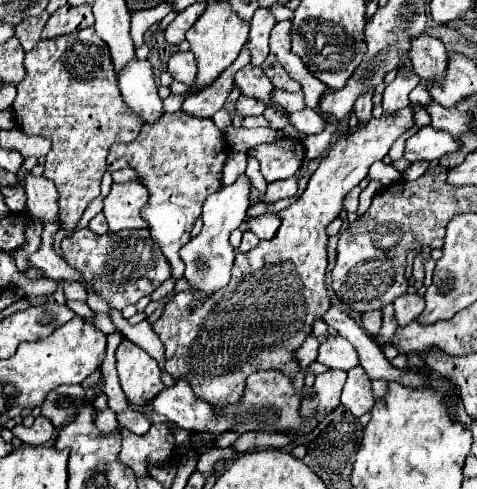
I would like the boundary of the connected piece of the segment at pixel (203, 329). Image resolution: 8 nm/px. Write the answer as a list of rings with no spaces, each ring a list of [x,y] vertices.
[[[405,107],[405,109],[397,111],[395,115],[383,115],[383,117],[379,117],[379,119],[371,119],[367,125],[359,125],[357,131],[355,131],[353,135],[341,137],[341,139],[329,149],[329,153],[323,157],[323,161],[321,161],[321,165],[317,167],[317,171],[311,175],[311,179],[309,179],[309,183],[307,183],[307,189],[301,193],[301,197],[299,197],[291,207],[287,207],[285,211],[279,211],[281,225],[279,225],[277,237],[273,237],[273,239],[269,239],[269,241],[259,241],[259,245],[257,245],[255,249],[251,249],[251,251],[247,251],[247,253],[239,253],[239,255],[235,257],[231,281],[229,281],[227,287],[223,287],[223,289],[215,291],[213,295],[209,295],[209,297],[205,297],[205,299],[199,299],[199,301],[195,301],[195,291],[177,293],[177,295],[165,305],[163,315],[153,323],[153,331],[159,335],[159,339],[161,339],[163,345],[165,345],[165,373],[169,373],[173,379],[183,379],[183,381],[187,381],[187,383],[191,385],[191,389],[195,391],[195,395],[199,395],[199,399],[203,399],[203,401],[207,401],[209,405],[213,405],[217,411],[219,411],[219,409],[225,409],[227,405],[233,405],[233,403],[239,403],[239,401],[241,401],[243,391],[245,391],[245,381],[247,381],[247,377],[249,377],[251,373],[255,373],[255,371],[269,371],[269,369],[275,369],[275,371],[281,371],[281,373],[289,375],[289,379],[295,381],[297,373],[301,371],[299,361],[297,361],[297,357],[295,357],[295,355],[297,355],[297,349],[303,345],[305,337],[309,337],[309,335],[313,333],[313,323],[315,323],[317,319],[323,319],[323,317],[325,317],[325,311],[329,311],[329,307],[331,307],[331,301],[329,301],[329,295],[327,295],[327,287],[325,287],[327,239],[329,239],[327,233],[325,233],[325,229],[327,229],[327,225],[343,211],[343,199],[345,199],[345,195],[349,195],[351,189],[357,187],[359,181],[361,181],[363,177],[367,177],[369,167],[371,167],[375,161],[381,161],[381,159],[389,153],[389,149],[391,149],[391,145],[397,141],[397,137],[401,137],[411,125],[413,125],[413,113],[411,113],[411,107]]]

